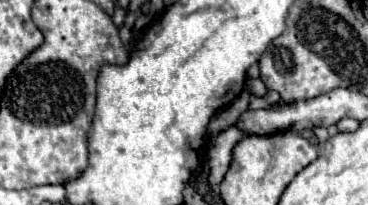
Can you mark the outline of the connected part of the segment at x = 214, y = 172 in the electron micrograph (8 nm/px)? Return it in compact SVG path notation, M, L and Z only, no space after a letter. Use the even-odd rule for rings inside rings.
M232 125L230 129L222 131L216 139L212 139L206 147L206 163L210 167L208 173L208 187L214 189L222 183L226 171L230 169L232 163L232 149L236 147L236 143L242 139L242 131Z

